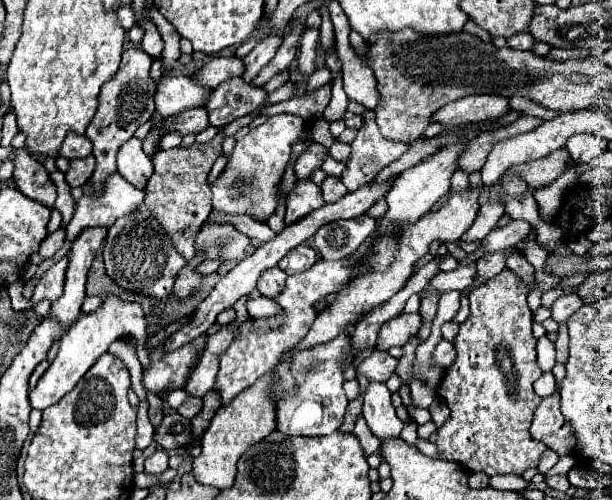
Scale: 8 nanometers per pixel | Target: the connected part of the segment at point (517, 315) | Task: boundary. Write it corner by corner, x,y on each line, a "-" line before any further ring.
503,269
491,281
475,287
469,293
471,315
461,325
459,335
453,345
457,349
457,359
447,367
445,377
437,389
437,395
451,409
451,417
437,429
437,453
443,461
455,461
469,471
483,471
489,477
493,475
517,475
521,477
527,469
539,465
541,453
547,449
541,441
535,441
529,433
533,413
541,403
541,397
533,391
533,383
541,377
537,365
535,337
531,331
533,313
527,307
529,287
521,281
511,269

